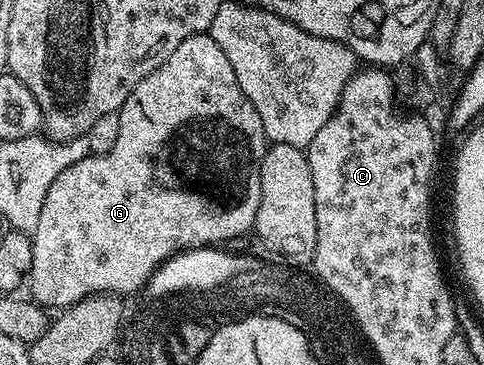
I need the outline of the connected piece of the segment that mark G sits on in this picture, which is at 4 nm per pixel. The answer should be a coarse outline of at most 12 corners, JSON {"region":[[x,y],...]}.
{"region":[[195,34],[54,180],[31,297],[143,291],[256,224],[262,116]]}

